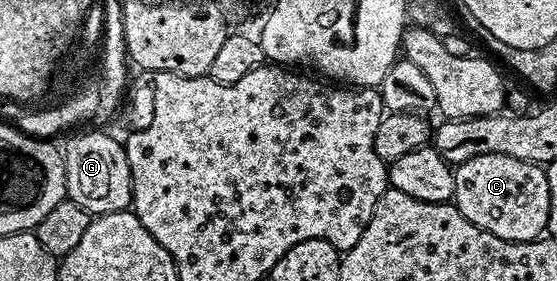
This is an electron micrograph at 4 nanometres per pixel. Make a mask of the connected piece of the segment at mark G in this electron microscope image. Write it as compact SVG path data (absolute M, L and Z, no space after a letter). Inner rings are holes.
M82 129L64 146L66 161L66 194L91 216L125 211L132 203L132 177L128 169L126 148L102 129ZM98 130L98 131L90 131Z

